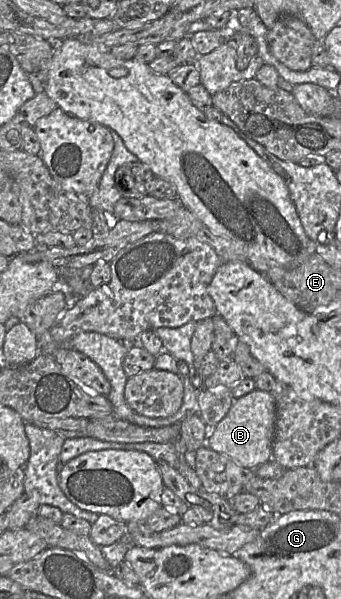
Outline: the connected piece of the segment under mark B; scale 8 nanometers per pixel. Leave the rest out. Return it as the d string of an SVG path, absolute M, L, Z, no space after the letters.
M254 389L234 400L226 416L215 426L213 434L207 439L206 446L253 470L272 460L275 421L276 400L270 392Z

